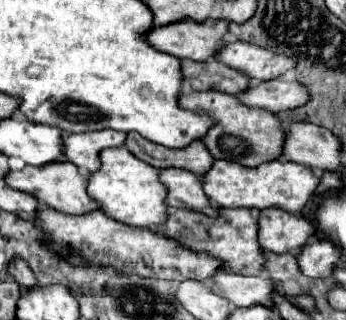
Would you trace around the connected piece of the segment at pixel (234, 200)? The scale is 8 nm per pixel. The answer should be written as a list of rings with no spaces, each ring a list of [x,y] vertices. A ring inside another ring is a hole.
[[[215,160],[213,170],[205,174],[205,194],[217,202],[221,208],[283,208],[291,212],[301,212],[315,188],[319,186],[319,178],[313,174],[311,168],[295,162],[265,162],[253,170],[239,166],[237,162],[225,162],[225,160]]]

